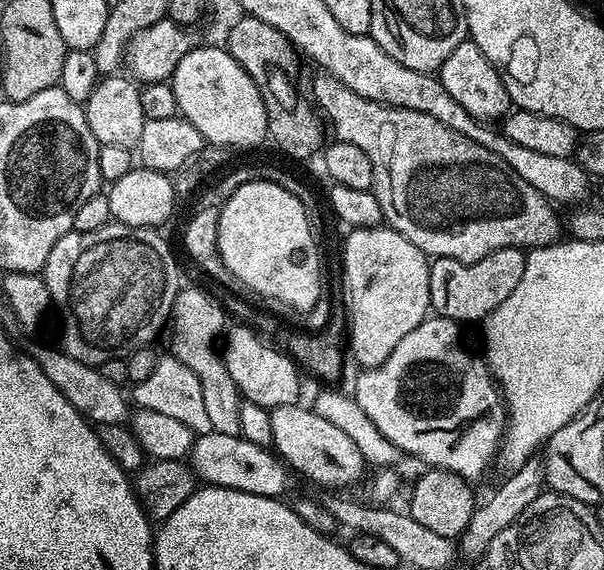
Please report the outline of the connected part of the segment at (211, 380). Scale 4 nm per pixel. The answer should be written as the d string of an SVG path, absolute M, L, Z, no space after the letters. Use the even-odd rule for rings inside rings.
M179 288L168 322L169 352L199 377L205 412L213 432L220 435L239 435L238 424L242 421L244 398L238 392L236 383L232 383L232 375L228 375L226 359L220 348L220 342L228 329L228 313L223 306L222 309L202 289Z

